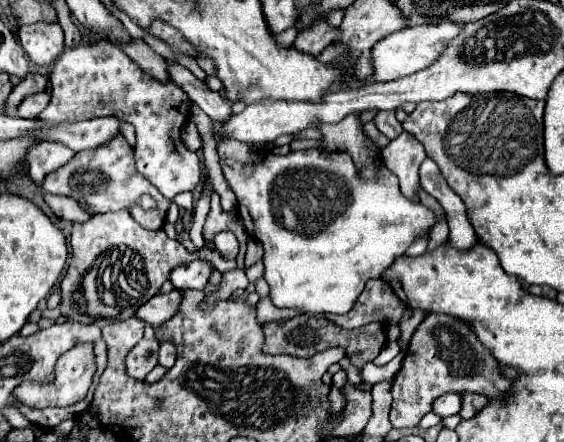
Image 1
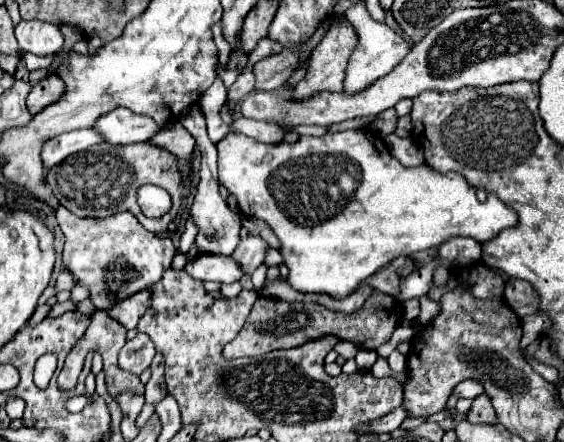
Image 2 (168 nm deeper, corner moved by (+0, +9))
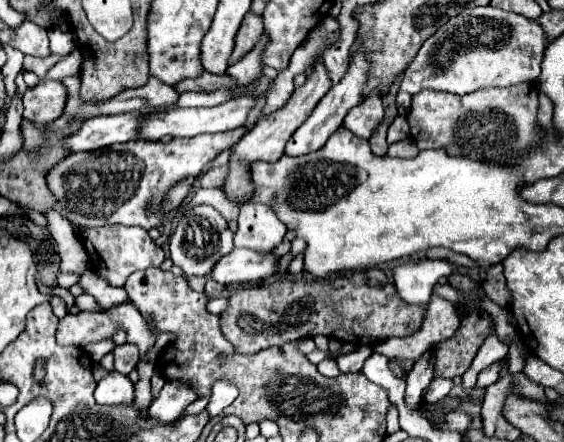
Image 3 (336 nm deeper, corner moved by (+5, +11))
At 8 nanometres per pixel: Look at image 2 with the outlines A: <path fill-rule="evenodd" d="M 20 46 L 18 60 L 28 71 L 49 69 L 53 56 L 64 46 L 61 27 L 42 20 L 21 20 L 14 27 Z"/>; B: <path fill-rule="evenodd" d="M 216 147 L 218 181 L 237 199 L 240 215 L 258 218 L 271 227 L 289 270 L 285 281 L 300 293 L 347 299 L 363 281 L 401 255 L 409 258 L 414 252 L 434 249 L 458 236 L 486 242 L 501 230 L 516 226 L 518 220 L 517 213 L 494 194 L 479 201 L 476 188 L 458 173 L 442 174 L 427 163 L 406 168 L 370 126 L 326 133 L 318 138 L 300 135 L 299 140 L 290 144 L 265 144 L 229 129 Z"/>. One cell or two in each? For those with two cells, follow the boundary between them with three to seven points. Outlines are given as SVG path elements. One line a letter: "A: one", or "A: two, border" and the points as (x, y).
A: two, border (21, 50), (41, 56), (53, 55)
B: one

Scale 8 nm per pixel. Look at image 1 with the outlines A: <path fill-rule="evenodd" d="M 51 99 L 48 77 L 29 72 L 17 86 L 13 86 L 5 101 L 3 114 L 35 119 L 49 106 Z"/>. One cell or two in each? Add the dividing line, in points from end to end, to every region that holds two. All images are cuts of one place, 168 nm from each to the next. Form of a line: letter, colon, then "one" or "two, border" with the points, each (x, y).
A: two, border (48, 89), (29, 94), (18, 105), (15, 112), (16, 115)

